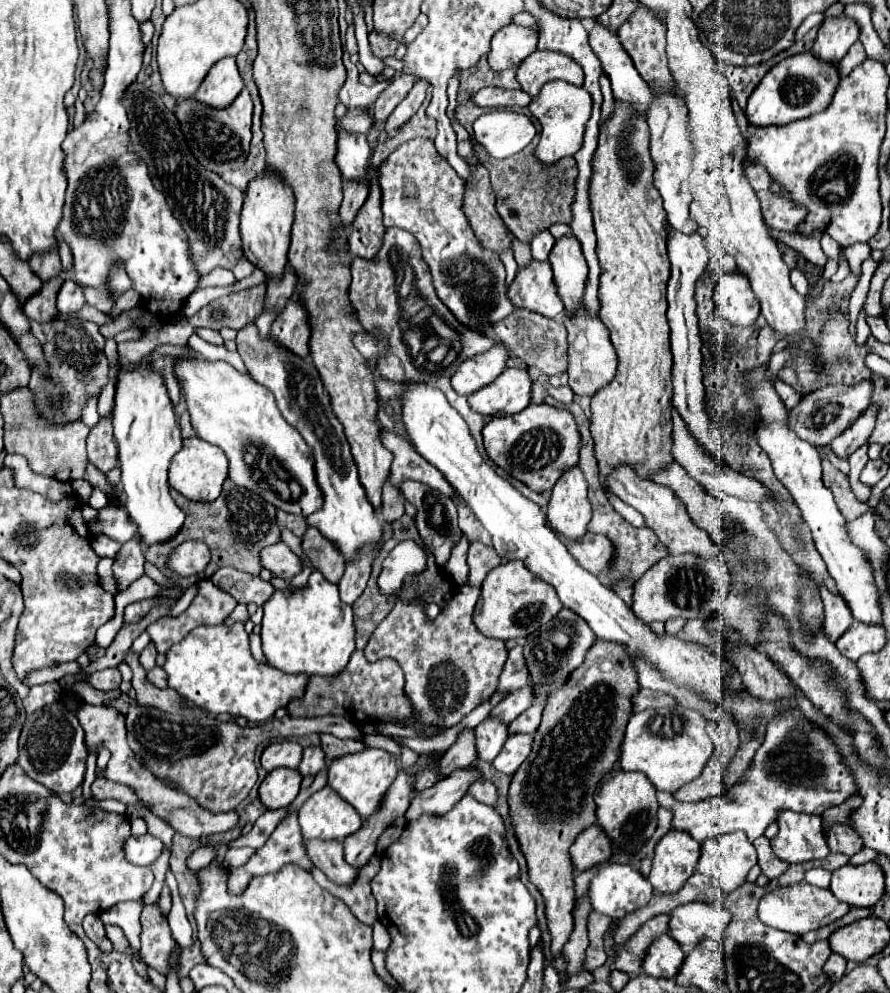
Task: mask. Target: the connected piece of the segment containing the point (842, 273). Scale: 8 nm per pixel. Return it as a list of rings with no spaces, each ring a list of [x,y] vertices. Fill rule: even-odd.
[[[841,247],[841,257],[838,262],[838,270],[836,274],[830,279],[831,282],[840,282],[851,273],[844,250],[845,249]]]

